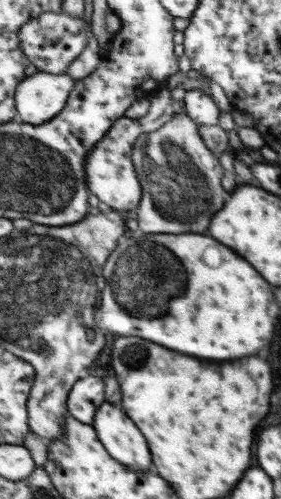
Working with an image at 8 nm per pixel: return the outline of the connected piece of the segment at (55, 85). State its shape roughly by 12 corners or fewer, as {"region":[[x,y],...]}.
{"region":[[38,71],[18,85],[19,121],[44,124],[77,84]]}

